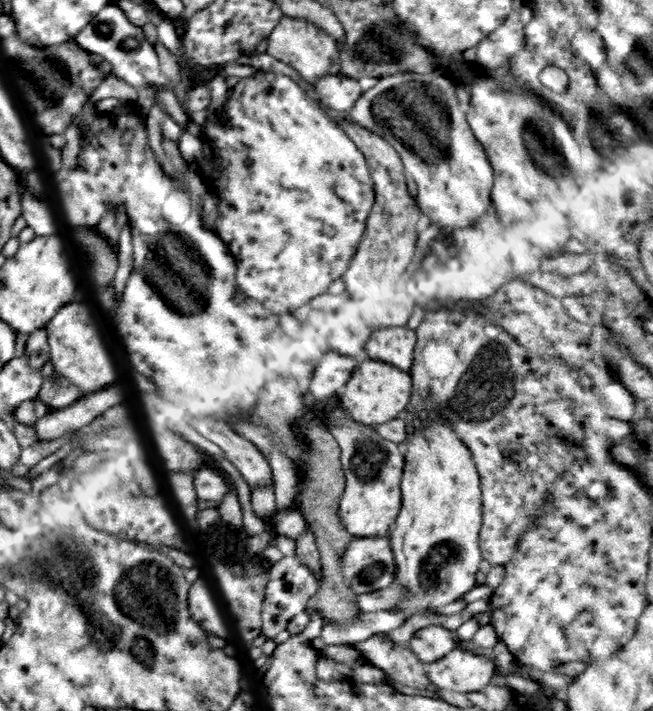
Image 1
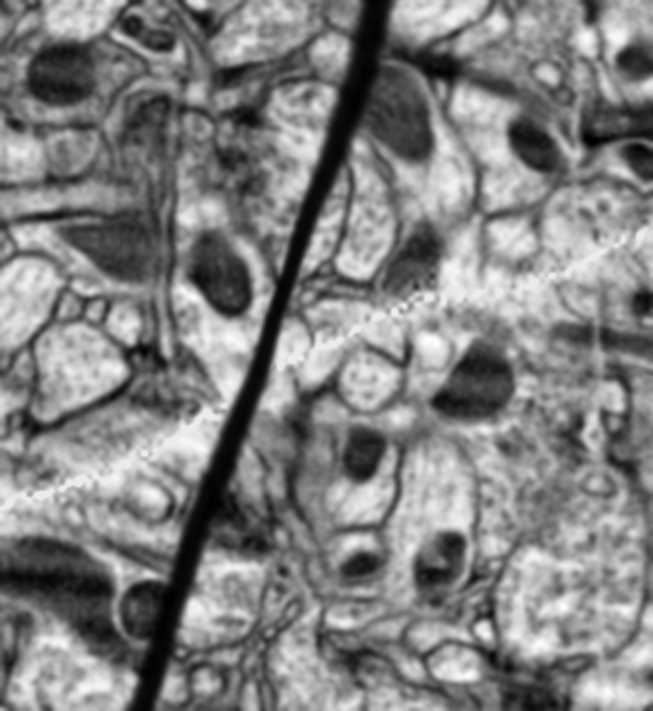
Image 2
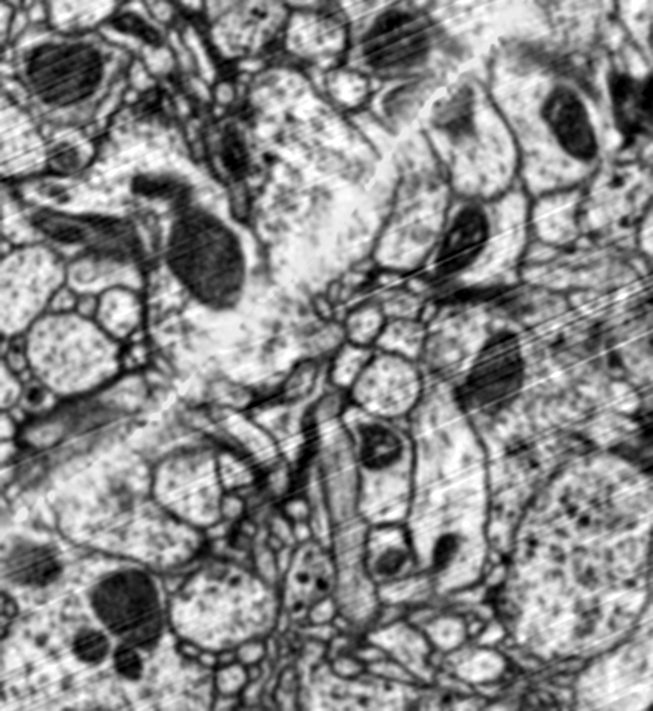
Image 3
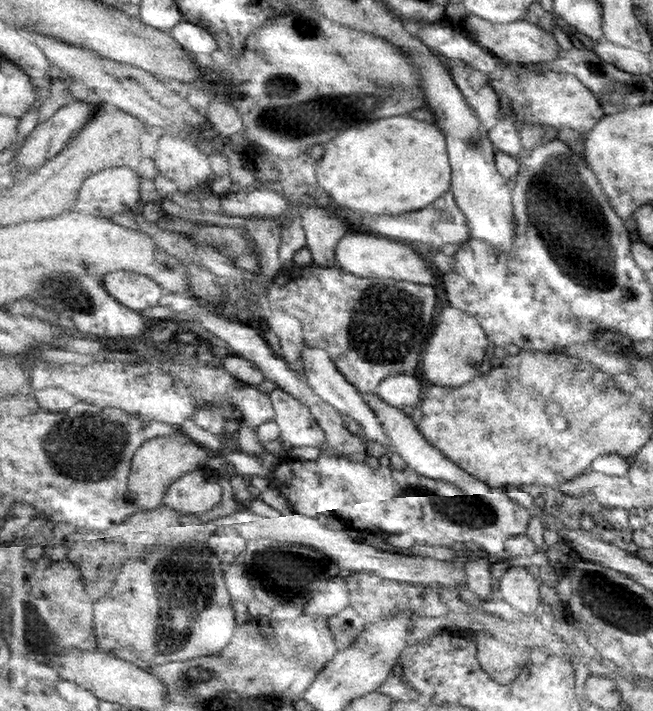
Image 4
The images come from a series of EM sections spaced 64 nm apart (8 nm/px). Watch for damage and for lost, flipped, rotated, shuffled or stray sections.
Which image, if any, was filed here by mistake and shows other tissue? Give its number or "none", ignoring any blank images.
4

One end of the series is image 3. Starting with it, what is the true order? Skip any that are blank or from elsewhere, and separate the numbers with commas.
3, 1, 2

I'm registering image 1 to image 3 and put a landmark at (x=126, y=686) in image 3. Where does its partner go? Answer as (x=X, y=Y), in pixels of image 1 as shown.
(x=148, y=680)

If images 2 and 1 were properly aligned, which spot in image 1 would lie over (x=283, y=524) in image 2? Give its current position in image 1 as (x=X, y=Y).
(x=289, y=538)

